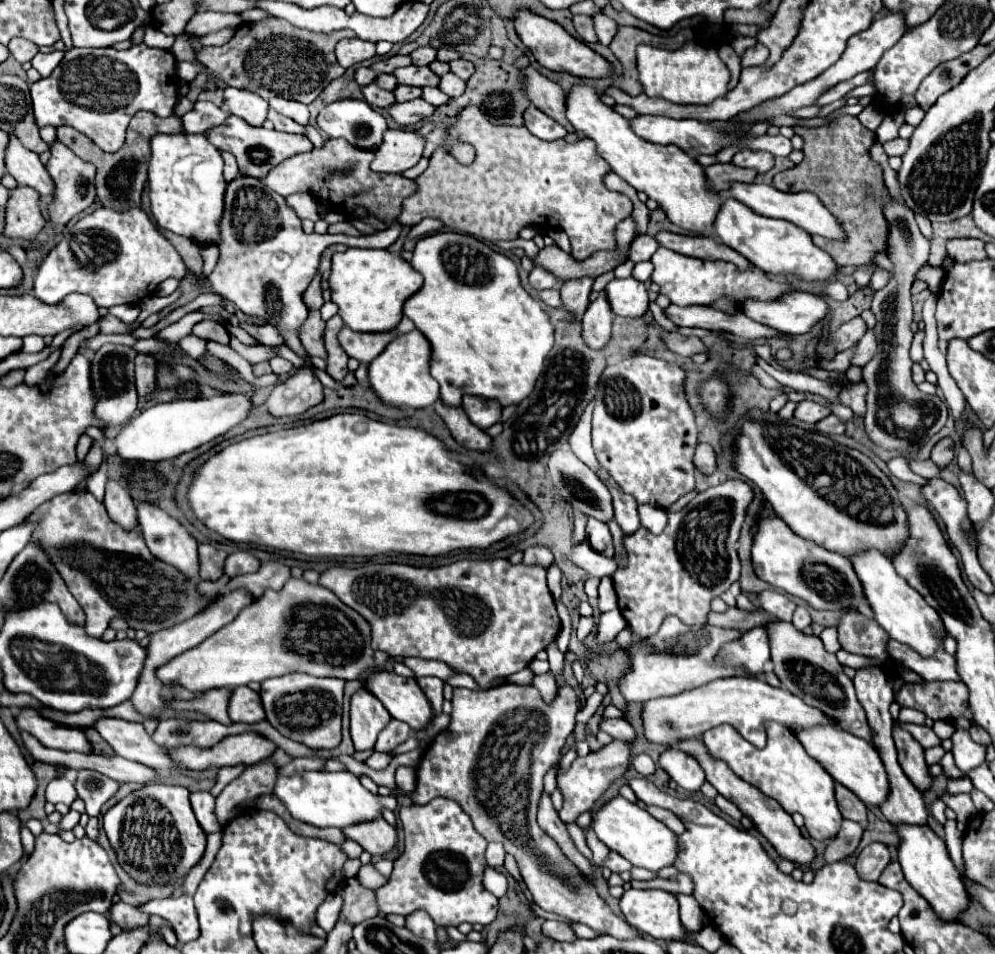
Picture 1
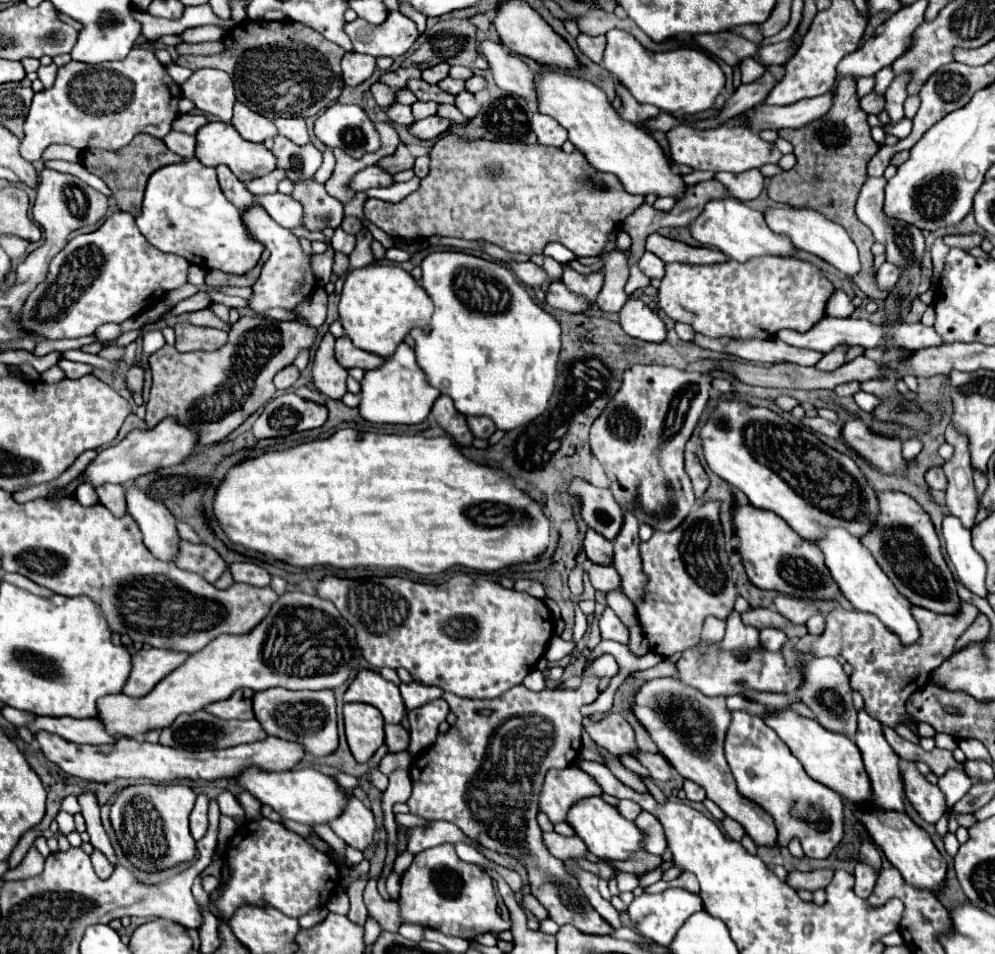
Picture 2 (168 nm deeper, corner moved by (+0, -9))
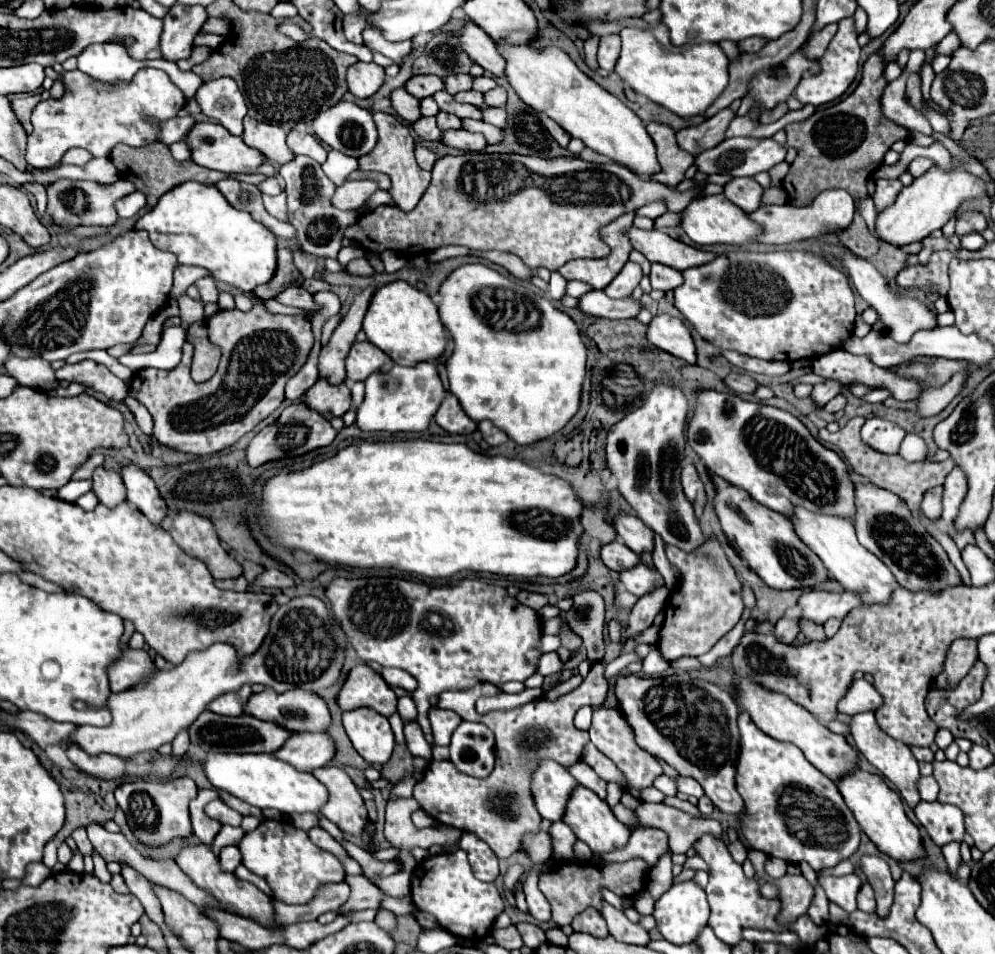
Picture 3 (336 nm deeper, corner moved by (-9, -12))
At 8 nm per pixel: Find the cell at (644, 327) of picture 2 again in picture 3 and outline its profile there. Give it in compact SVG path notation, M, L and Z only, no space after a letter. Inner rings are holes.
M656 315L648 325L648 341L672 353L674 357L680 357L688 363L696 363L694 339L682 319L670 315Z

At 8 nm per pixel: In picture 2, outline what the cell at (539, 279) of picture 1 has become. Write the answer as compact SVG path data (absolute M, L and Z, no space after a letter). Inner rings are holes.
M553 282L547 290L547 304L557 310L567 310L567 312L585 312L591 304L583 300L581 296L575 296L565 288L563 282Z

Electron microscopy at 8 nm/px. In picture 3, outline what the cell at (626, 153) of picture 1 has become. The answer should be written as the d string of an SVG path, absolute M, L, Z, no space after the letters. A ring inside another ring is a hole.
M498 43L496 49L506 59L504 75L508 83L526 107L546 113L572 137L582 139L586 147L614 159L620 165L626 165L636 175L650 177L652 171L660 169L656 163L656 147L640 117L612 93L586 77L562 49L536 49L532 45L502 43Z

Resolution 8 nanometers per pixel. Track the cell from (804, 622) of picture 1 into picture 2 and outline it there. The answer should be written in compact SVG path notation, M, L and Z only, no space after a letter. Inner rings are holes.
M815 614L815 616L811 616L807 622L805 622L805 626L807 626L807 632L809 634L821 634L823 630L825 630L825 620L823 620L823 616L821 614Z

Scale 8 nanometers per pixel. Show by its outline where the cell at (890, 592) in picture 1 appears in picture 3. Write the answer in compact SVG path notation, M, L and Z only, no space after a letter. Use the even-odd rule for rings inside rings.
M794 507L792 515L788 515L788 519L792 521L794 531L802 539L802 543L806 543L822 559L830 577L836 579L844 589L848 589L852 593L860 593L860 597L866 605L886 603L890 599L892 585L896 579L894 579L892 571L874 553L870 553L866 547L862 547L858 543L856 531L854 531L850 519L812 513L804 507Z

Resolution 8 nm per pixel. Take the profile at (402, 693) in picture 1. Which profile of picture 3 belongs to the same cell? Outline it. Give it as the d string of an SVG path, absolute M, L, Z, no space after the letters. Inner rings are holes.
M356 665L348 671L342 689L336 695L342 711L370 707L384 717L396 711L396 695L390 685L368 665Z

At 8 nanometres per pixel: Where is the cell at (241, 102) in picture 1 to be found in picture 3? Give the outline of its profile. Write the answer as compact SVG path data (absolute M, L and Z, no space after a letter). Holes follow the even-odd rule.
M246 117L242 139L248 147L258 149L266 157L266 161L270 161L274 165L284 165L294 159L292 151L288 151L286 131L282 127L258 123L256 119Z

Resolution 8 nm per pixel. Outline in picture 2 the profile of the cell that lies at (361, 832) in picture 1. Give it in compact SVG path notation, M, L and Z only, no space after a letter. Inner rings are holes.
M351 796L347 812L343 812L343 816L339 816L339 820L333 820L329 826L339 838L361 852L373 844L373 836L377 830L373 812L365 808L355 796Z

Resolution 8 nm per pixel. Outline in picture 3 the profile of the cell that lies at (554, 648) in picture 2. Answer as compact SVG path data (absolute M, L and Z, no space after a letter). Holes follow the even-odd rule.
M546 653L546 655L540 655L538 663L536 663L536 673L540 673L542 677L548 677L548 675L554 675L562 669L562 663L558 659L556 653Z

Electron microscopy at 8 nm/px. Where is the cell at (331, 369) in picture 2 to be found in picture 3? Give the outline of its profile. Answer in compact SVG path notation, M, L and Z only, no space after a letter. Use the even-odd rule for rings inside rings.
M318 379L316 385L306 391L304 403L320 415L342 417L350 409L350 391L344 383L340 387L332 387L324 379Z

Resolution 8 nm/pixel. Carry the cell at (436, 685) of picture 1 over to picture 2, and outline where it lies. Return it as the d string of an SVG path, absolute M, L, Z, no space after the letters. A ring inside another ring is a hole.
M443 698L431 700L409 712L409 726L411 726L409 752L413 758L419 752L425 752L429 748L429 744L435 744L439 724L445 720L447 712L449 712L449 706Z

